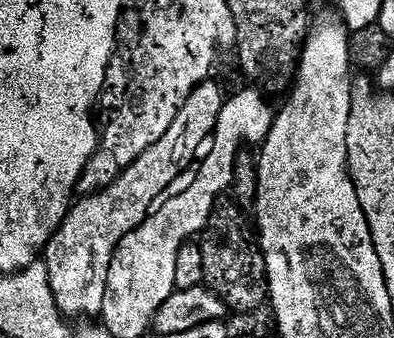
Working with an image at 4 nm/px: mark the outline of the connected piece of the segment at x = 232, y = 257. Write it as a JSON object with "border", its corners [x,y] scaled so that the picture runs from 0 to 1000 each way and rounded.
{"border":[[[591,592],[571,595],[546,607],[543,630],[533,639],[533,663],[508,701],[518,760],[518,843],[574,899],[576,917],[645,926],[665,899],[678,899],[685,876],[675,769],[665,751],[657,692],[637,645],[632,654],[614,633],[617,609]]]}

